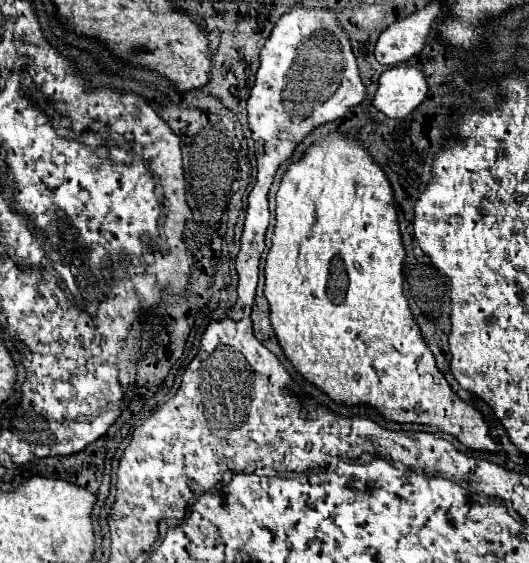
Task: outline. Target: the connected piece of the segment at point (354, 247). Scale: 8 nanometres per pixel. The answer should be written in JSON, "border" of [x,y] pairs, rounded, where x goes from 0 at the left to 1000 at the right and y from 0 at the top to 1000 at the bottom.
{"border":[[[654,238],[620,242],[609,252],[582,263],[578,274],[571,277],[571,284],[552,291],[541,302],[541,309],[529,323],[529,337],[522,345],[522,401],[518,401],[518,419],[514,419],[514,440],[510,440],[507,458],[503,458],[503,512],[499,512],[499,522],[507,529],[510,572],[514,572],[514,583],[522,590],[526,611],[529,611],[533,625],[541,629],[541,636],[560,654],[560,661],[639,718],[650,718],[650,721],[692,718],[692,721],[711,725],[718,732],[718,739],[733,750],[824,757],[832,767],[866,778],[870,789],[877,789],[888,799],[945,806],[949,796],[938,792],[930,785],[930,778],[922,774],[922,757],[911,746],[907,732],[896,728],[888,718],[881,718],[877,710],[870,710],[854,696],[854,689],[847,686],[839,668],[828,661],[817,625],[805,618],[805,611],[798,604],[794,583],[779,565],[779,554],[771,547],[771,533],[764,529],[764,512],[760,512],[760,504],[764,504],[764,490],[760,490],[764,455],[767,455],[767,448],[764,448],[760,419],[756,419],[756,409],[752,409],[752,387],[749,387],[749,369],[745,369],[745,355],[741,355],[741,330],[737,330],[730,309],[722,306],[722,298],[703,288],[692,263],[684,263],[681,252],[673,252],[669,245],[662,245]]]}

